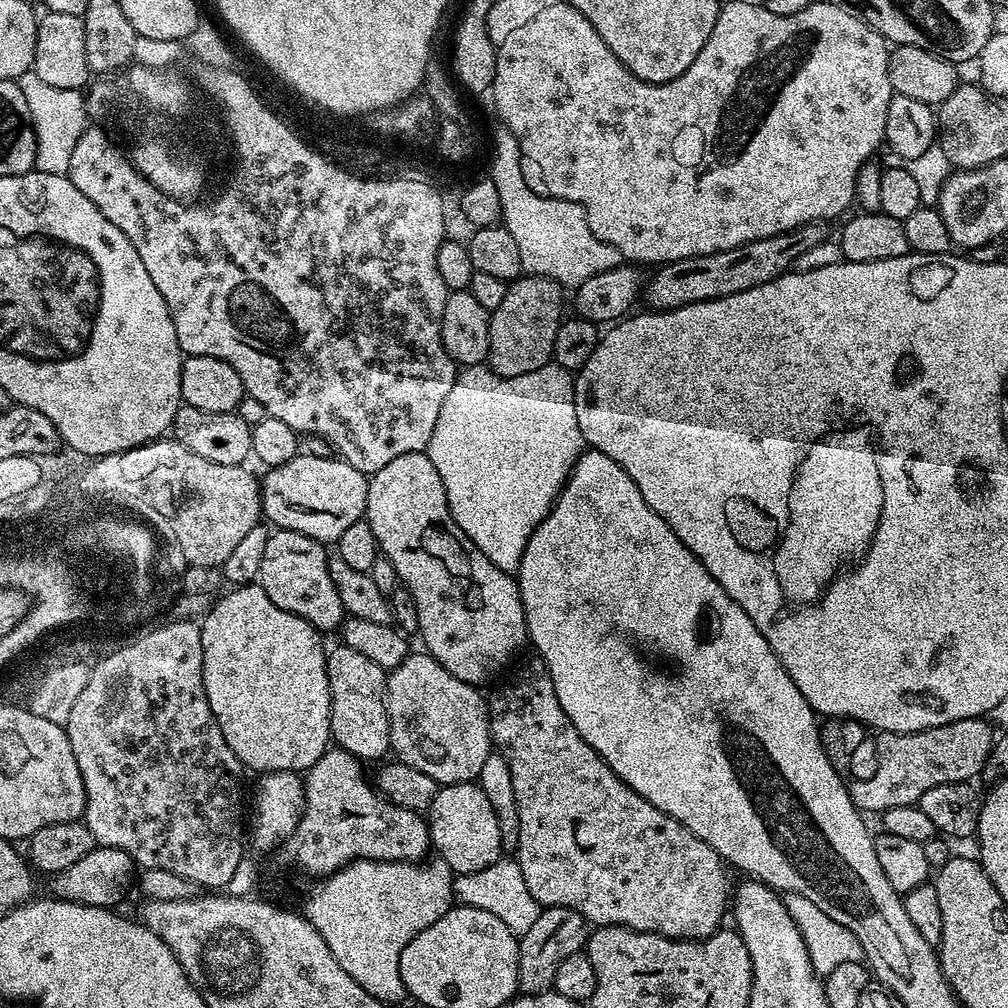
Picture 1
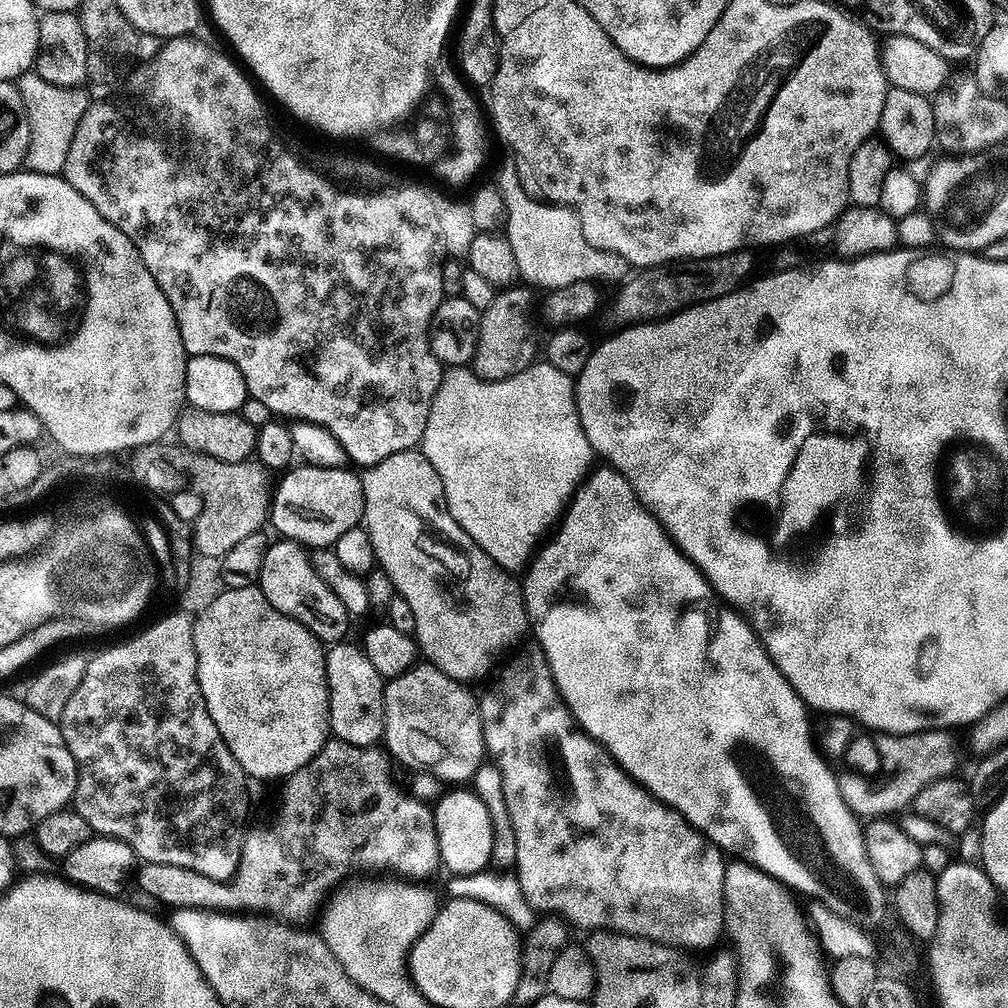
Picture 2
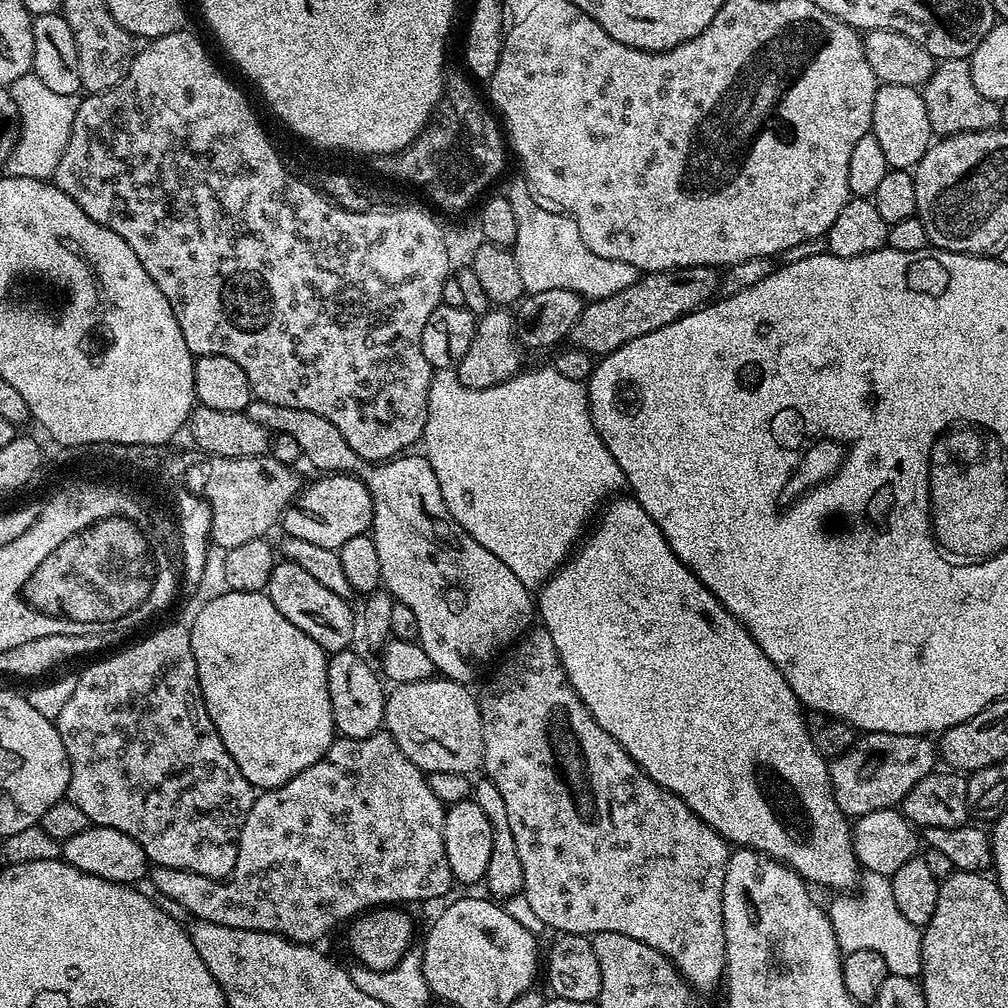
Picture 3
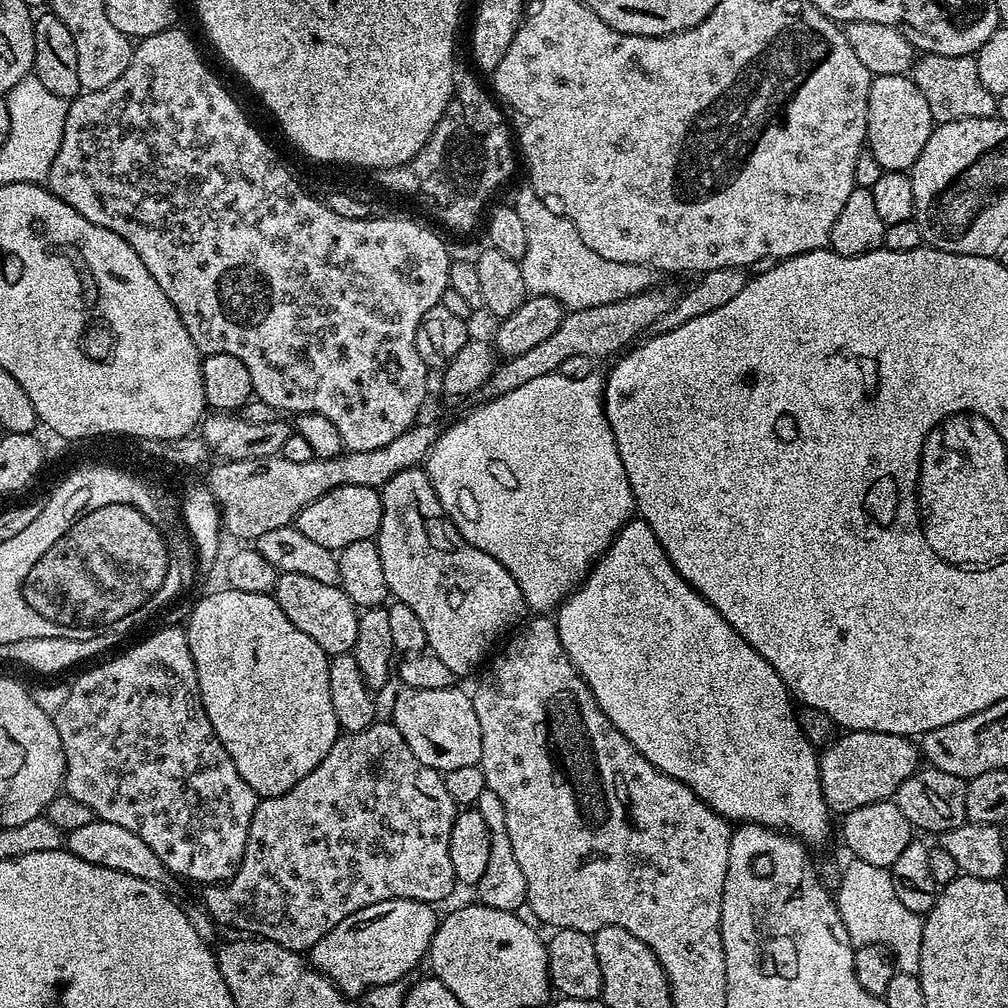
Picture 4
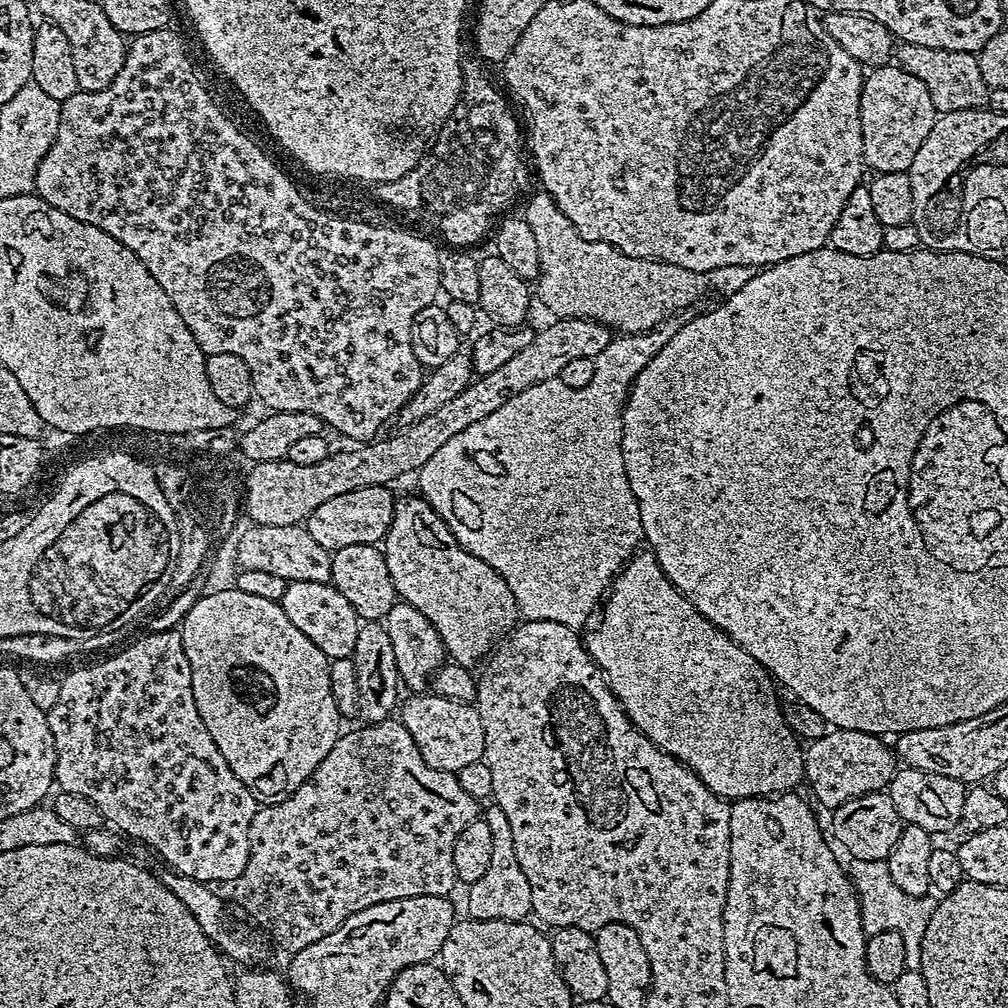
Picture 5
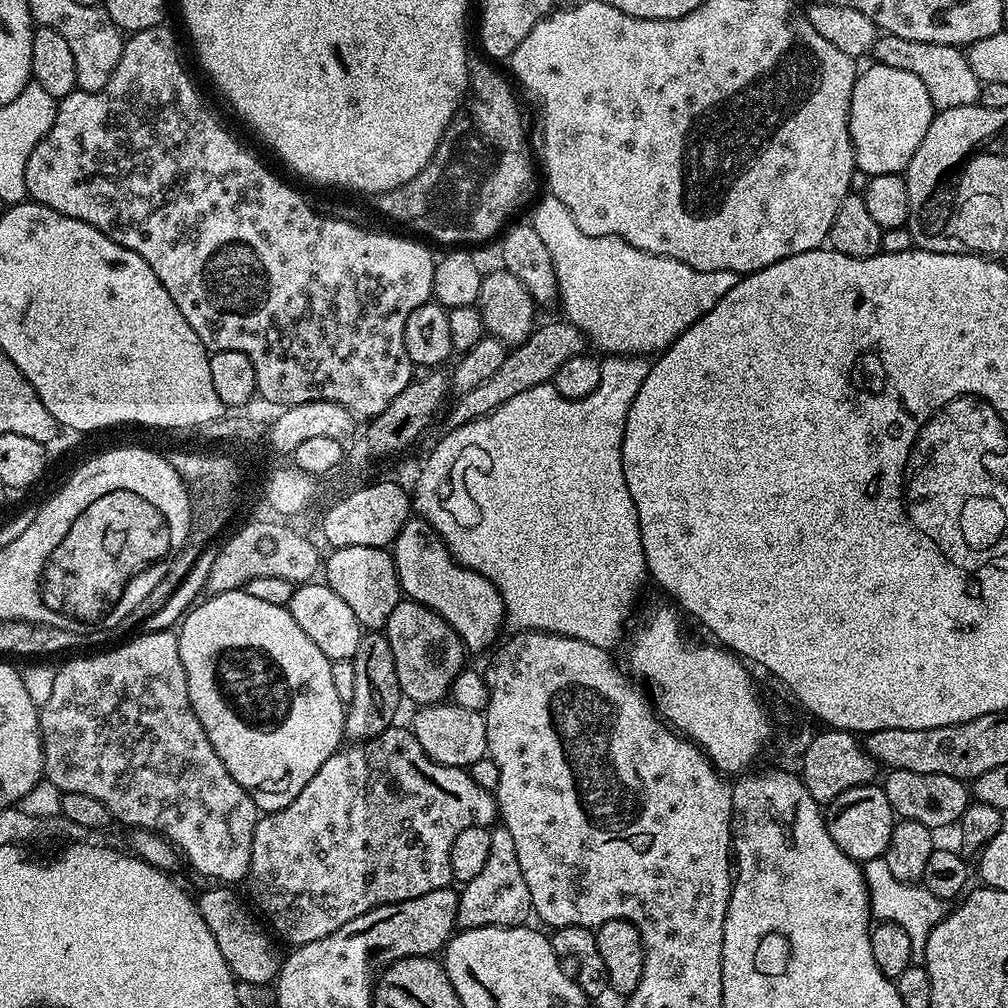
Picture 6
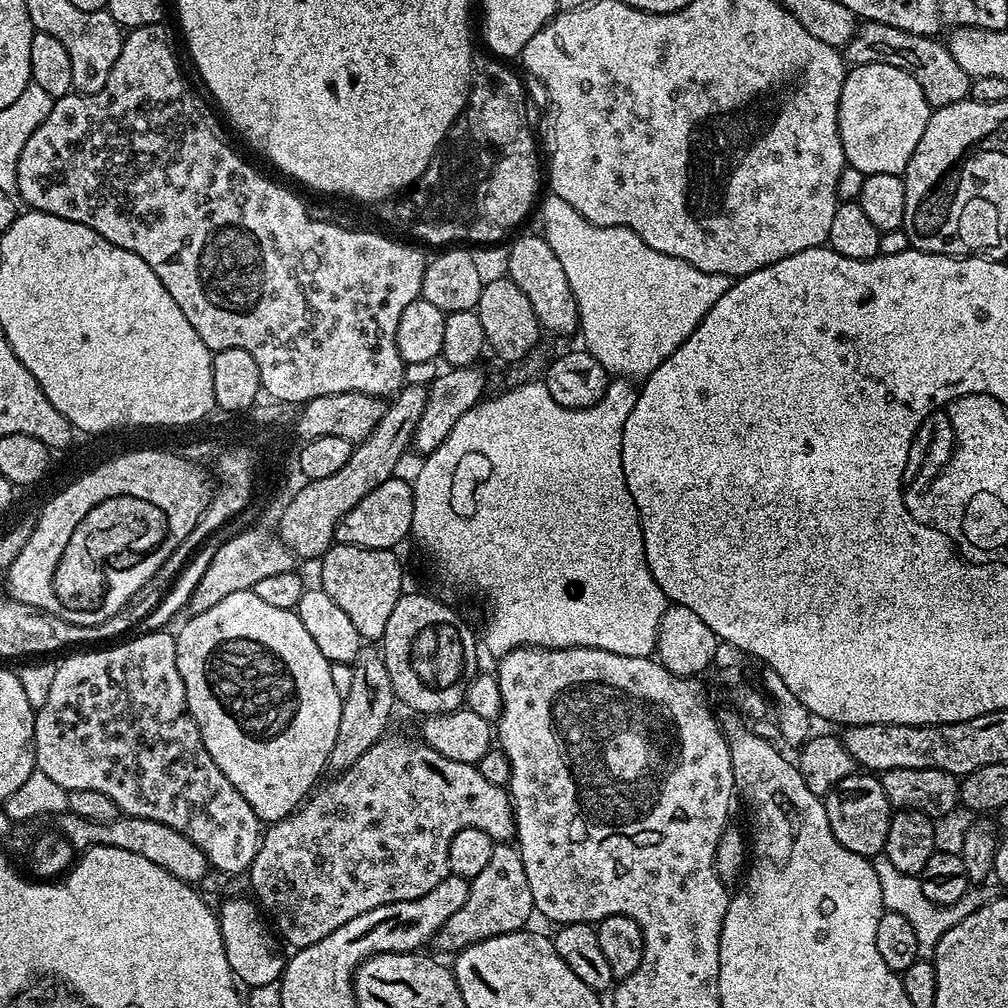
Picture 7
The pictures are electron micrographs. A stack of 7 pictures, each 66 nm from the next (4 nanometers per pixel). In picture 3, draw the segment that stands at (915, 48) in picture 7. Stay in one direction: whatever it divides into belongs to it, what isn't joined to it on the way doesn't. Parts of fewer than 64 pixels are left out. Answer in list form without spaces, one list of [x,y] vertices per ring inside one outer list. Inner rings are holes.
[[[966,58],[942,60],[922,85],[922,95],[926,102],[926,114],[930,114],[933,133],[943,138],[959,132],[990,129],[1000,124],[1001,110],[997,101],[984,97],[975,88],[970,73],[971,61]]]

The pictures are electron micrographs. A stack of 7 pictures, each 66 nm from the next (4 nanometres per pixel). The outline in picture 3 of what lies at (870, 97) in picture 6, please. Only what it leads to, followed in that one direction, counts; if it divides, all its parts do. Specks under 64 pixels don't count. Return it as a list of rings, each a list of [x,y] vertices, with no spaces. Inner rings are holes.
[[[880,84],[874,94],[871,134],[882,146],[889,169],[915,169],[916,163],[924,157],[928,145],[934,140],[930,114],[926,114],[926,102],[921,89]]]

